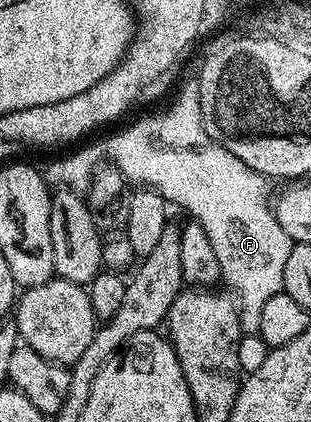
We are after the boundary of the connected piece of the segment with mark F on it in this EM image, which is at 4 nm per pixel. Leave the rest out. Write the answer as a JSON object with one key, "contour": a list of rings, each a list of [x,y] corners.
{"contour":[[[191,78],[178,85],[175,101],[164,112],[155,112],[152,116],[143,116],[132,122],[128,128],[120,130],[116,136],[107,140],[107,152],[110,163],[123,171],[128,181],[135,186],[154,188],[163,195],[163,199],[172,205],[180,204],[185,211],[191,212],[190,219],[198,222],[209,234],[213,250],[217,253],[217,262],[221,262],[222,283],[233,293],[239,305],[239,326],[244,333],[258,333],[261,326],[261,309],[273,294],[283,291],[285,261],[289,259],[292,240],[281,228],[281,222],[275,217],[272,201],[267,201],[271,188],[268,177],[251,171],[241,158],[229,151],[226,144],[217,143],[216,137],[206,132],[202,122],[199,81]]]}

